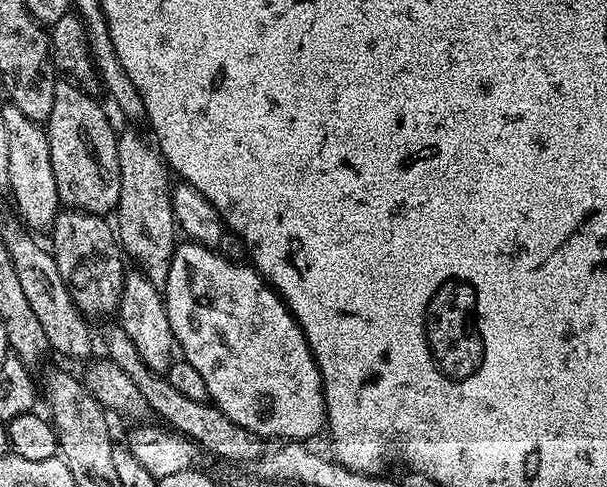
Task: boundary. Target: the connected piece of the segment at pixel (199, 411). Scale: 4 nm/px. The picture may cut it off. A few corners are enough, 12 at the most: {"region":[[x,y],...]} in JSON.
{"region":[[111,323],[105,356],[148,403],[150,413],[199,450],[254,463],[263,438],[213,403],[180,395],[153,373]]}

